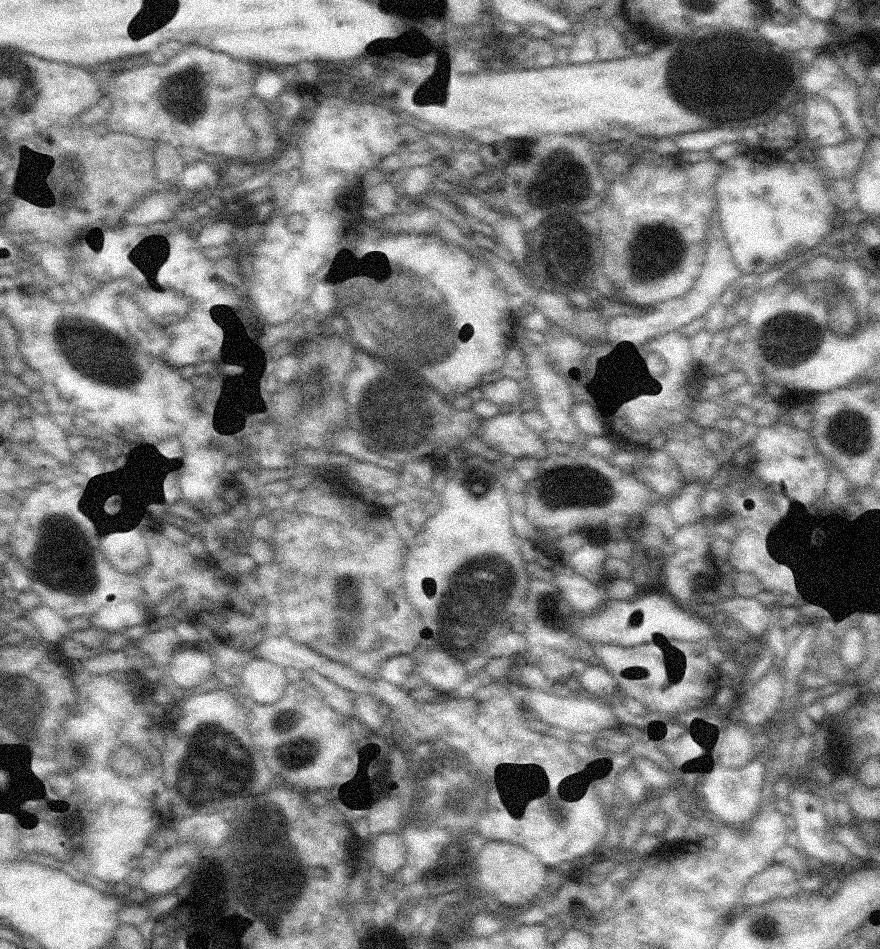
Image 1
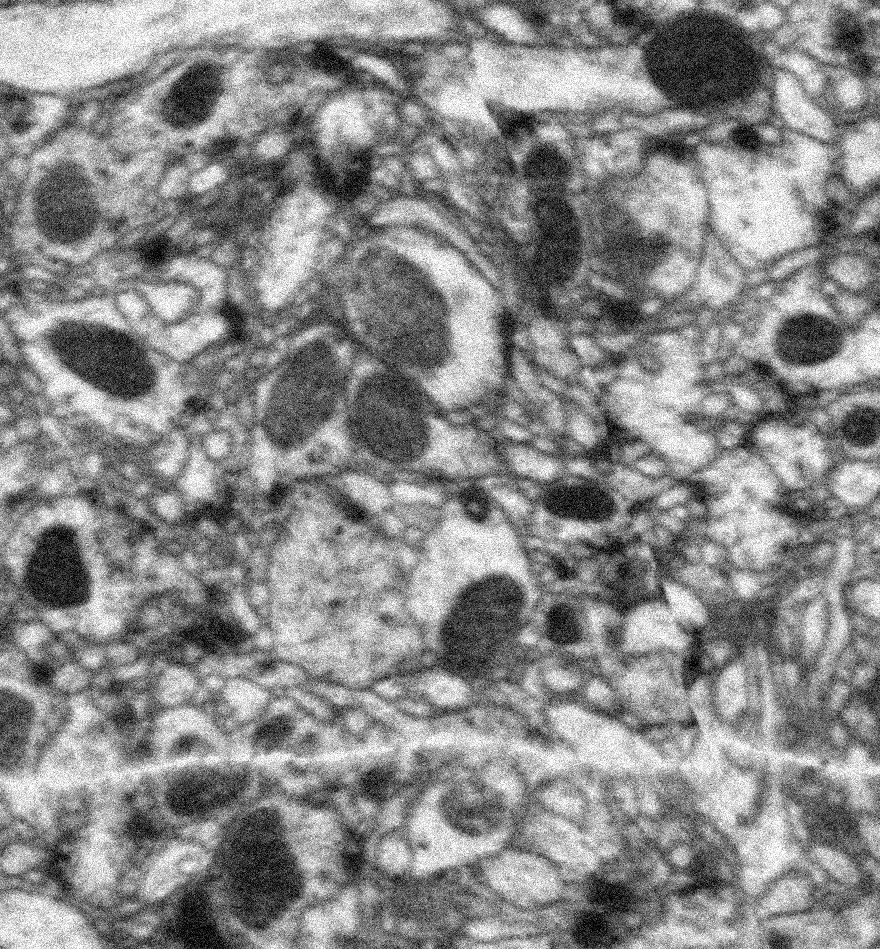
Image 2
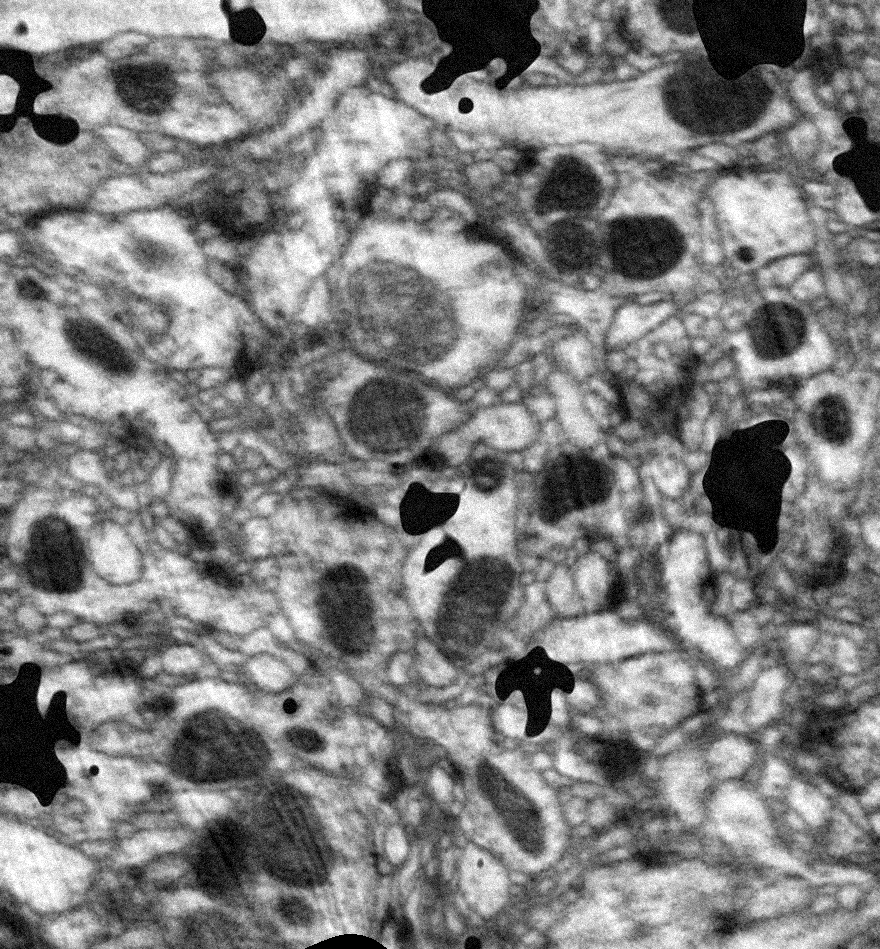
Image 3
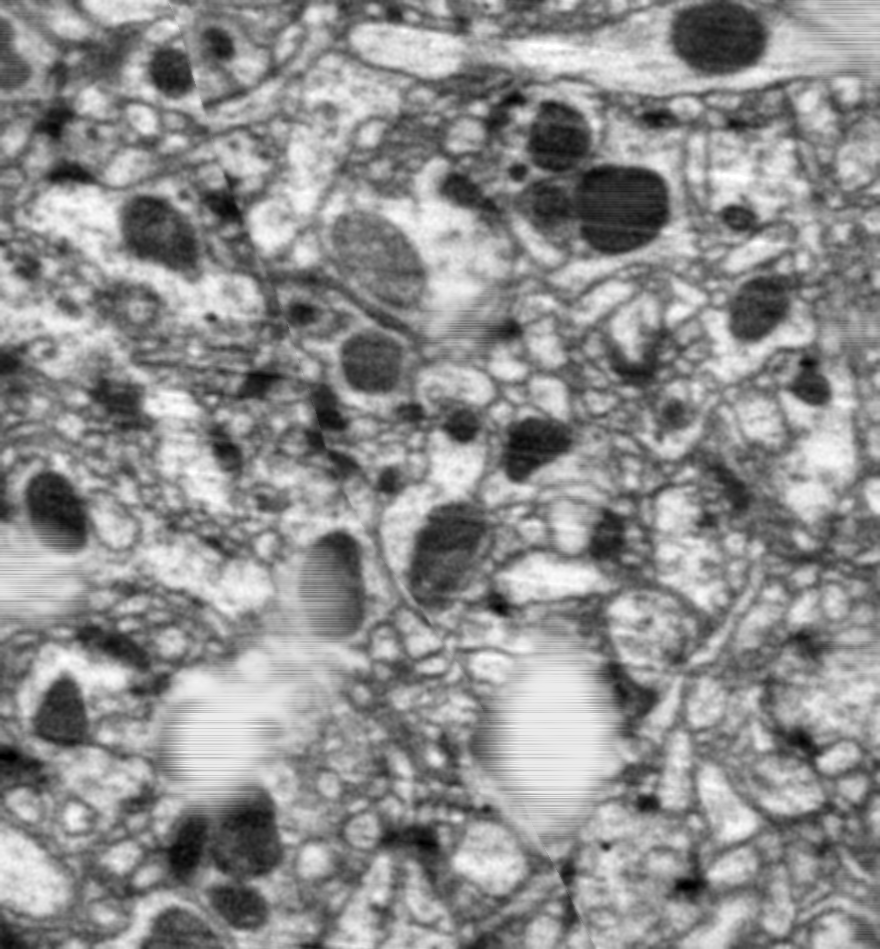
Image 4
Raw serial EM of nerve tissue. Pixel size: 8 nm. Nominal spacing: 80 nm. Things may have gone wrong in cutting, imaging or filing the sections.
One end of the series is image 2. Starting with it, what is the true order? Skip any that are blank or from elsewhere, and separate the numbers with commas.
2, 1, 3, 4

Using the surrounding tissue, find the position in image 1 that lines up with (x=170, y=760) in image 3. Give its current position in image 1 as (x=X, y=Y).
(x=176, y=785)

